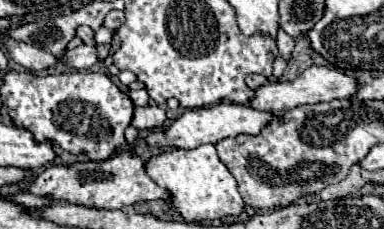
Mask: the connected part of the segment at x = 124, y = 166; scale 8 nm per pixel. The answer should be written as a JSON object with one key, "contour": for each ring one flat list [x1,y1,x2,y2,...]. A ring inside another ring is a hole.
{"contour":[[133,125,127,127,125,131,127,139,127,149,107,161,87,161,87,163,75,163,71,167,63,165,53,165,45,169,41,175,37,175,27,191,37,193,37,195,51,195,57,197,57,201,67,201,75,205,85,205,85,207,95,207,95,209,123,209,125,205,135,205,141,201,151,201,151,199,169,199,169,191,159,187,145,171,143,161,135,157,133,143,137,139,137,129]]}

